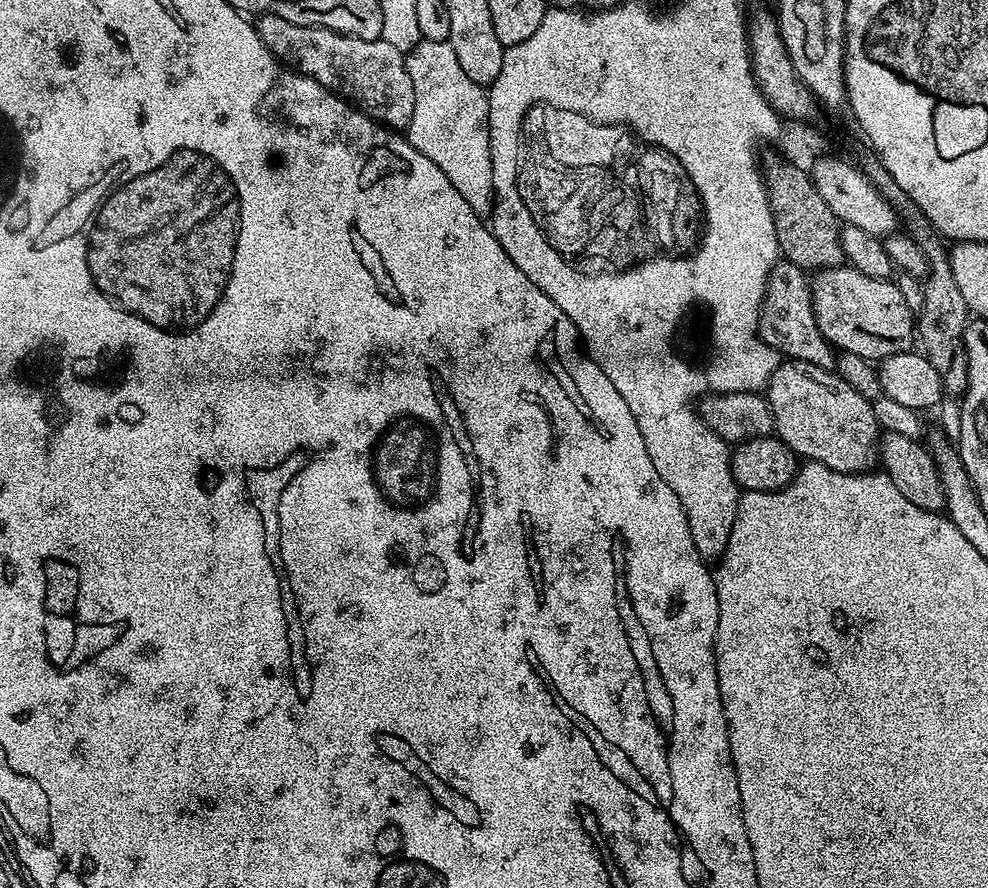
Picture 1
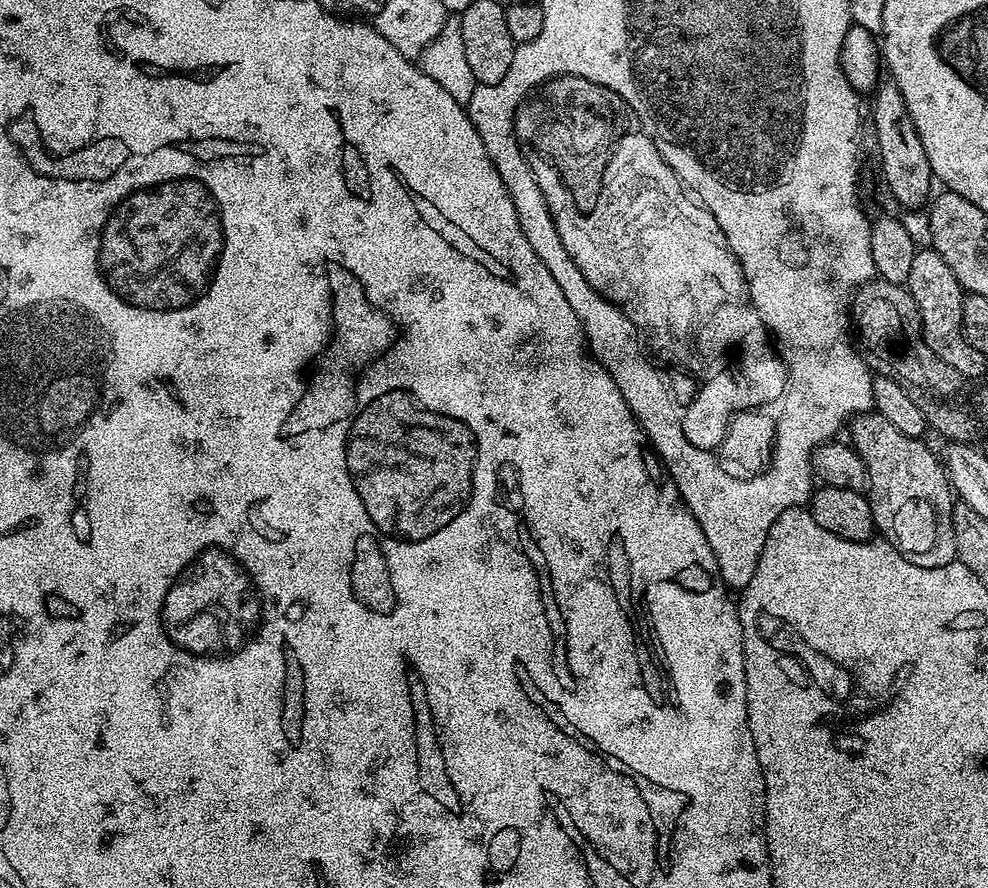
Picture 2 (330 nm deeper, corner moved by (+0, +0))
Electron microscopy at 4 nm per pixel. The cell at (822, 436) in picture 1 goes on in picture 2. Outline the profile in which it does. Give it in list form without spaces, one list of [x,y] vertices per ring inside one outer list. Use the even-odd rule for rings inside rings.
[[[875,410],[851,417],[851,428],[850,443],[866,466],[866,495],[875,531],[898,551],[903,552],[905,558],[914,562],[914,566],[933,568],[953,563],[956,560],[952,521],[954,493],[951,484],[948,483],[948,473],[944,470],[941,457],[926,450],[920,438],[902,434],[902,430],[896,429],[891,422],[886,422],[886,418]]]

